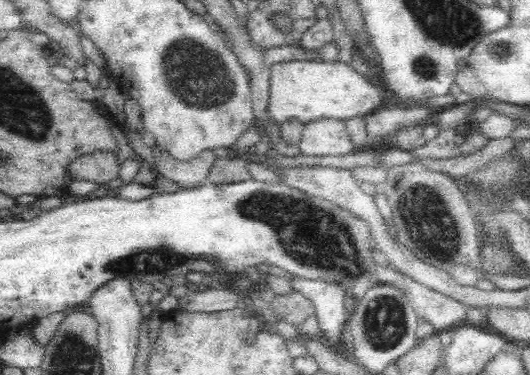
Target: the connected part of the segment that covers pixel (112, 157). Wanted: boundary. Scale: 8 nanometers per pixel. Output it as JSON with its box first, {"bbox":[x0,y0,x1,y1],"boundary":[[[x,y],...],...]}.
{"bbox":[68,149,119,188],"boundary":[[[97,149],[93,152],[78,156],[68,172],[75,179],[96,182],[103,188],[114,178],[119,176],[118,149]]]}

